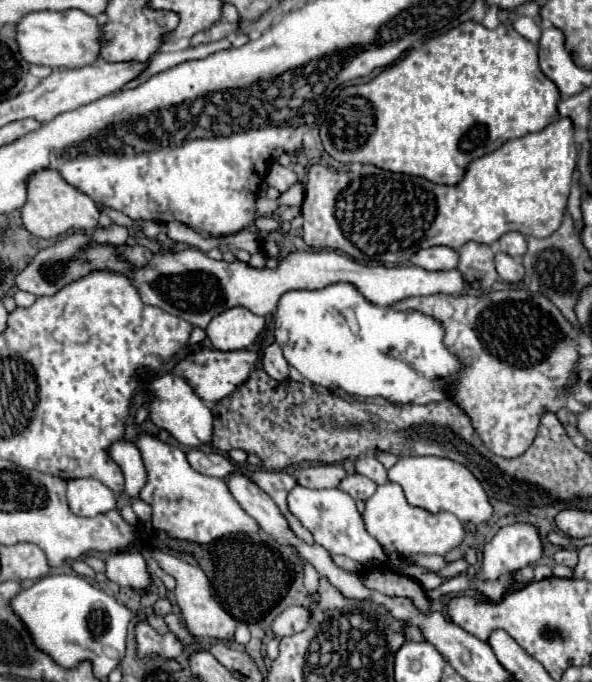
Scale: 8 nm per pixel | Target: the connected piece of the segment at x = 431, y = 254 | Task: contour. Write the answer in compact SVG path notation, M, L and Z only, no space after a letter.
M434 246L416 252L410 262L424 270L454 270L458 266L458 252L448 246Z

